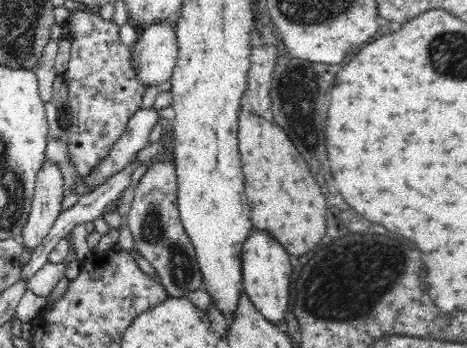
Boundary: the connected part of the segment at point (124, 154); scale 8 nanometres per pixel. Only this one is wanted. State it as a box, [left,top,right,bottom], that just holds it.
[74,107,162,197]

